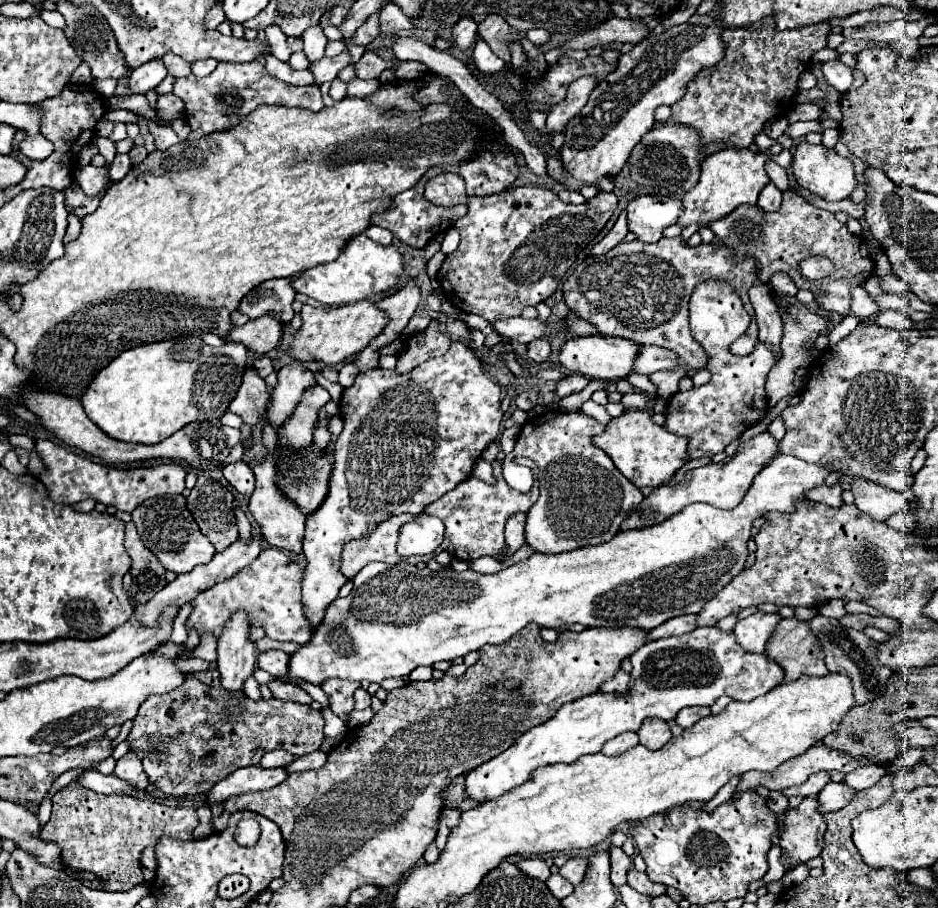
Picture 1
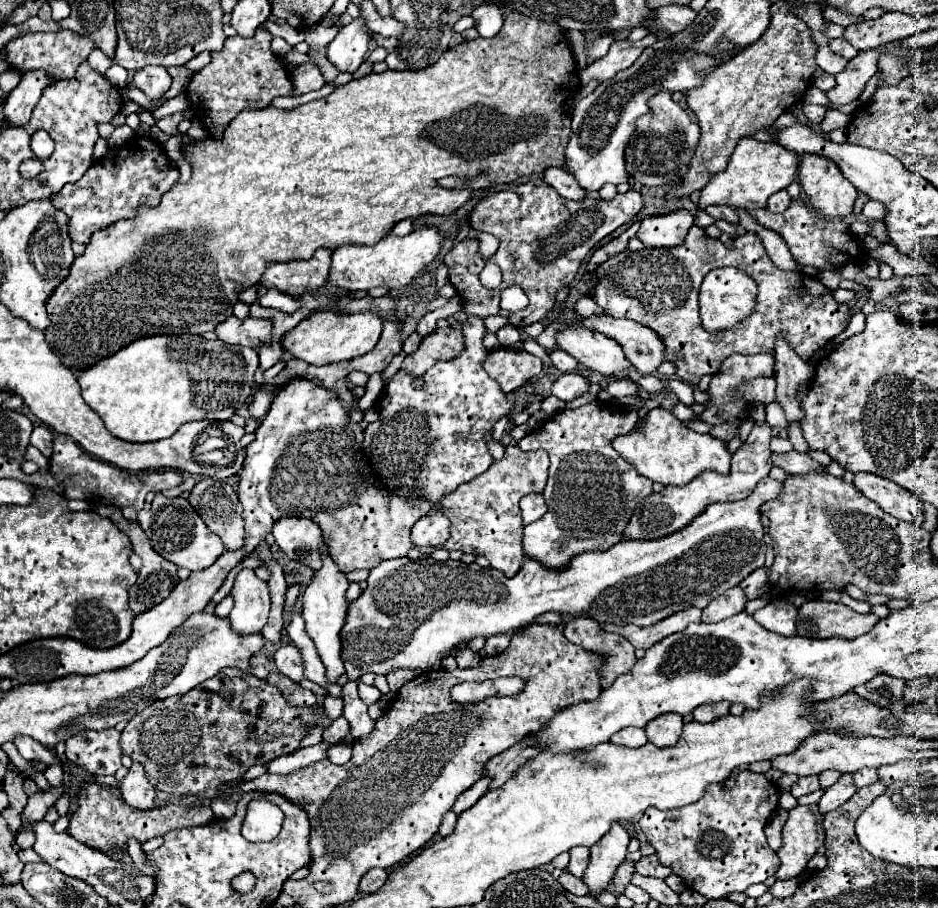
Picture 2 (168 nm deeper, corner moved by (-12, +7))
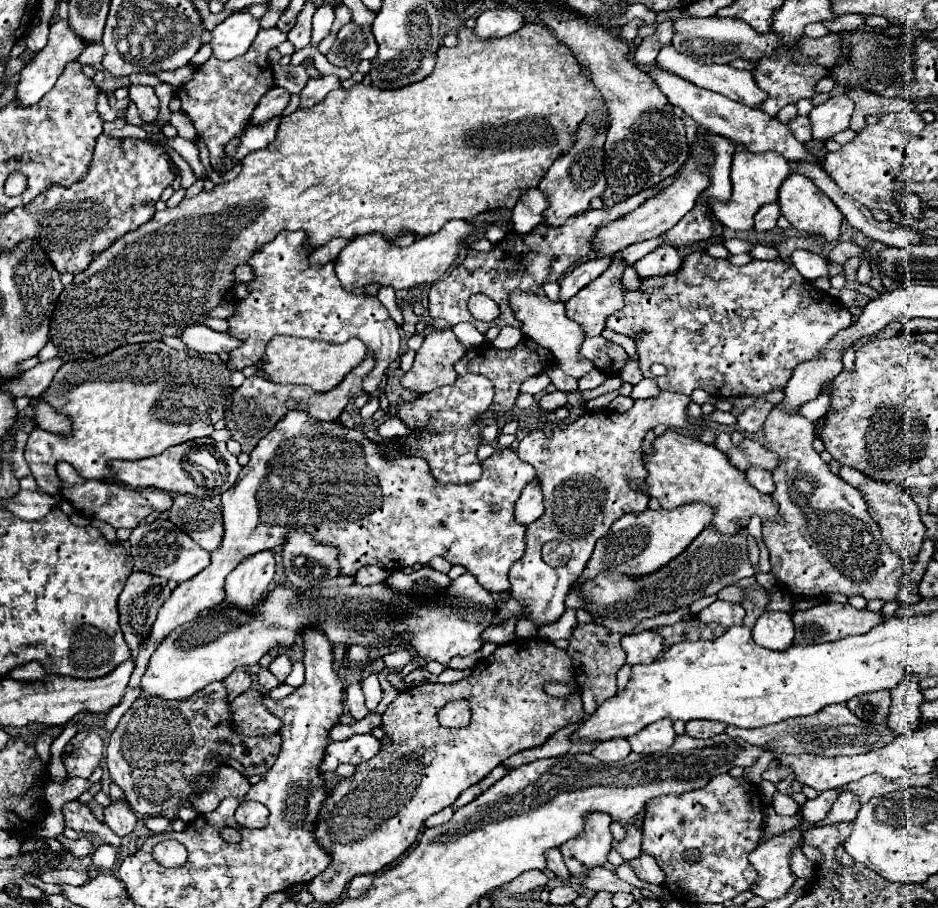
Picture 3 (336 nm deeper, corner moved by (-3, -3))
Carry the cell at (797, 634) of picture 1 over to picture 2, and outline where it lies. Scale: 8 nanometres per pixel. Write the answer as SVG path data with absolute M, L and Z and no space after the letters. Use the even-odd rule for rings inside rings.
M811 600L799 608L797 616L797 634L807 638L857 638L869 632L877 624L873 612L859 614L837 602Z

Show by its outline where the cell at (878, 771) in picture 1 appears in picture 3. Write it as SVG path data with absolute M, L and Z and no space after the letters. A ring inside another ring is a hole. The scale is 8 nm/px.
M844 790L844 792L840 792L838 800L832 806L832 812L828 814L826 820L822 820L822 824L836 824L836 822L854 820L858 814L858 806L860 806L860 802L856 800L856 796L852 796L852 792L848 792L848 790Z

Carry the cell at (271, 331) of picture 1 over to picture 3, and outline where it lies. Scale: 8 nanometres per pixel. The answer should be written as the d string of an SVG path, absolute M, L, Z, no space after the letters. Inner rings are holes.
M188 326L184 330L184 334L180 336L184 340L184 344L190 350L196 352L232 352L236 346L242 344L242 340L236 340L234 336L228 336L228 332L216 332L208 326Z

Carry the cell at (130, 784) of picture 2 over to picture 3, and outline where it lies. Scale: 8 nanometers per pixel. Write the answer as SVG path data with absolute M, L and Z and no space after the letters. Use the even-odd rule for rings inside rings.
M122 798L104 808L104 822L110 826L112 832L116 832L120 838L124 838L126 834L130 834L136 828L138 816L132 812L132 808L128 808L128 802Z

